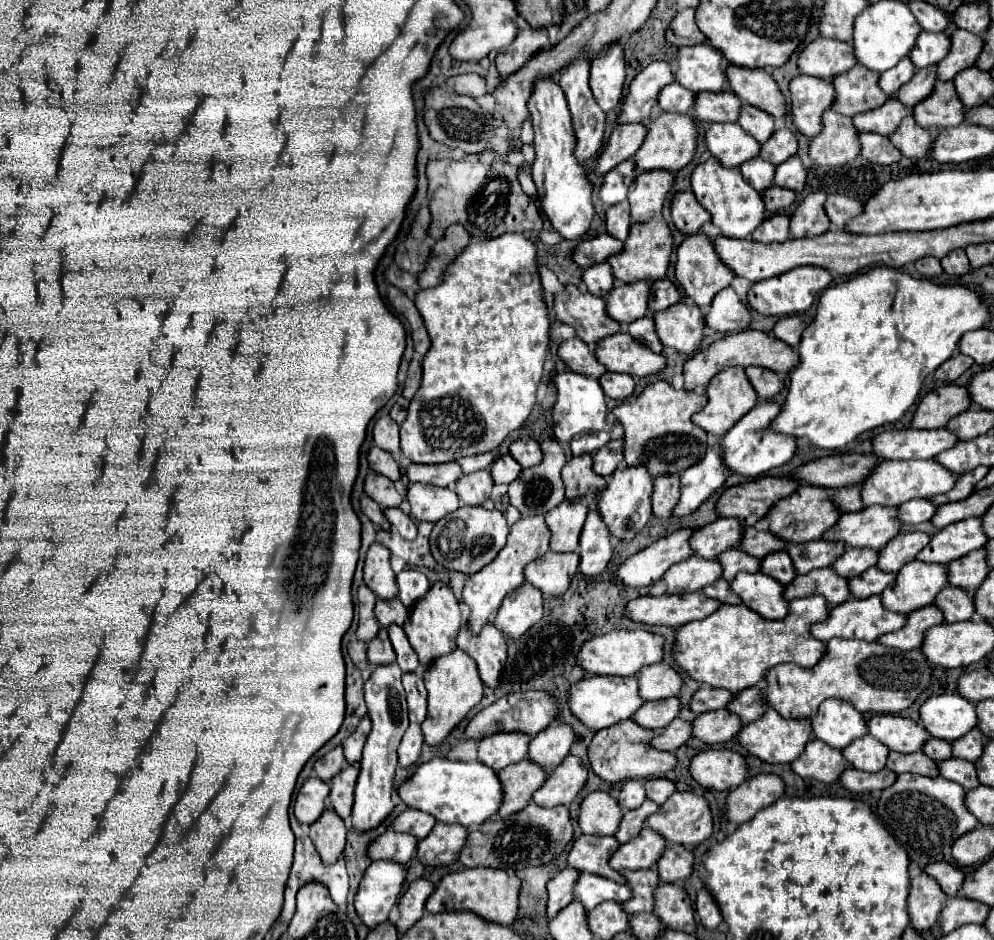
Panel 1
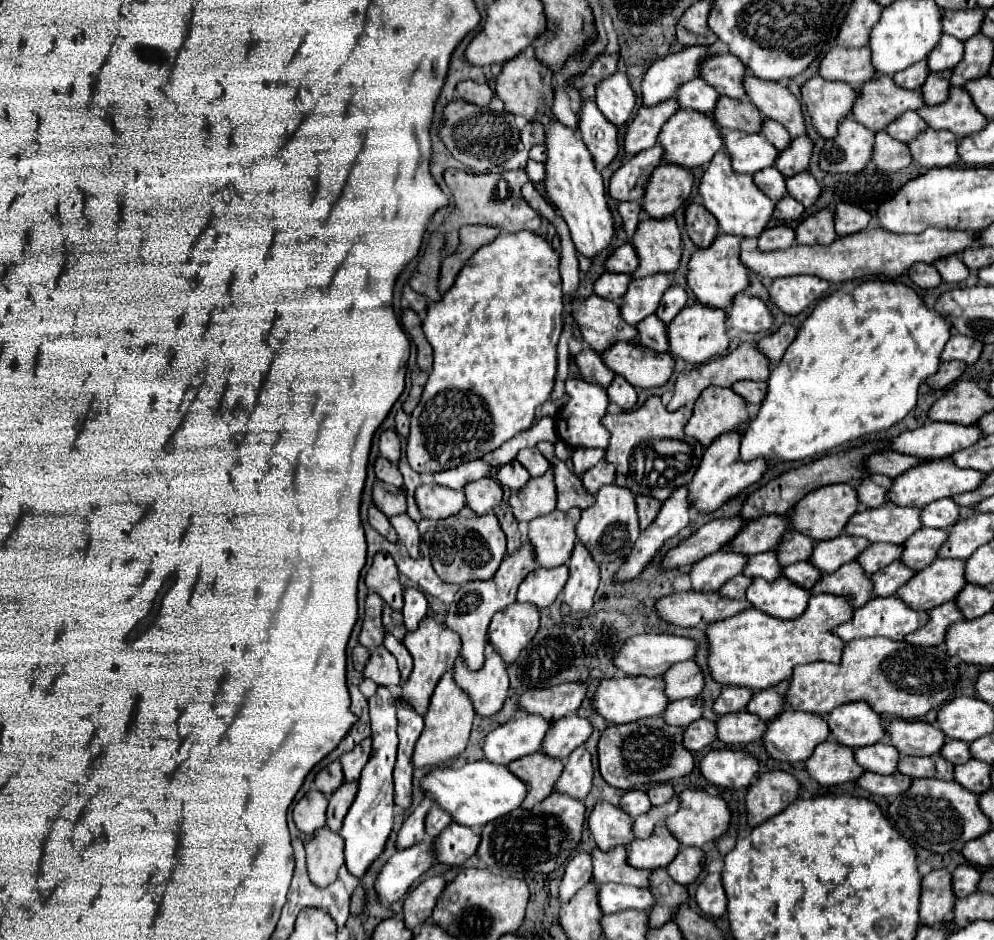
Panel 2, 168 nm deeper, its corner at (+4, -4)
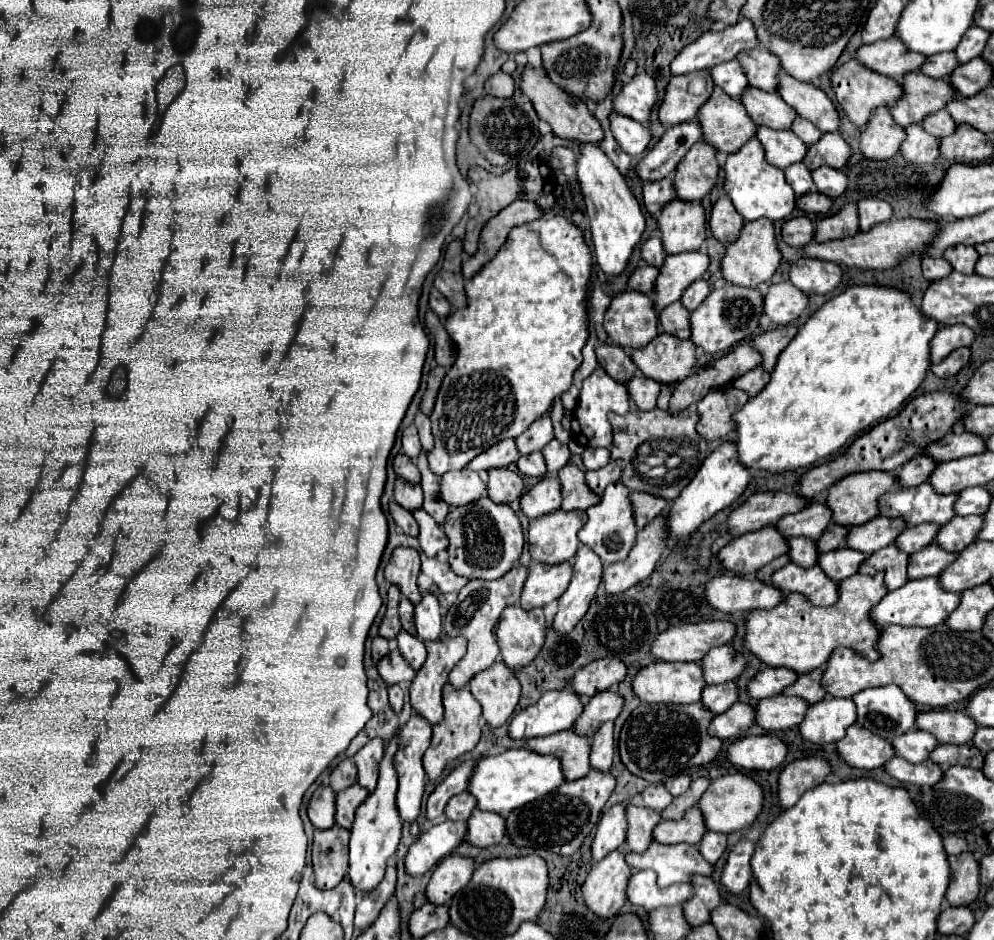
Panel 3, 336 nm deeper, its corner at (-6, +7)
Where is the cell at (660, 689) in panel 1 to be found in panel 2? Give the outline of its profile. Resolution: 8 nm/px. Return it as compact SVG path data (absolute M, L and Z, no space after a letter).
M693 661L675 663L661 679L665 679L665 697L669 701L697 697L703 689L703 675Z

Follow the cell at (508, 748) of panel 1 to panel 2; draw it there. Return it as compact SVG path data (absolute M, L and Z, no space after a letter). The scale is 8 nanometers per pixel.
M521 715L491 731L483 741L483 753L489 763L509 765L529 753L535 753L549 729L549 721L537 715Z

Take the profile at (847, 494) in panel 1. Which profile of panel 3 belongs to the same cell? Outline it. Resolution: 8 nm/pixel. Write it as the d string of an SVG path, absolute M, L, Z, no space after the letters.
M917 456L913 460L909 460L907 464L903 464L903 468L897 472L899 484L901 486L919 486L923 482L927 482L927 476L931 476L931 472L935 470L935 460L931 460L931 456Z

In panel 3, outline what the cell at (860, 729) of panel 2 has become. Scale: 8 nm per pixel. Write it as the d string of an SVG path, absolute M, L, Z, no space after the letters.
M895 684L861 690L853 700L857 704L857 724L887 740L915 728L917 708Z

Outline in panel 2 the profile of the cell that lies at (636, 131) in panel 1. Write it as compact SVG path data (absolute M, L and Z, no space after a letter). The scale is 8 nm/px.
M669 99L655 107L641 107L637 117L631 123L627 123L627 131L623 135L625 155L637 155L639 151L653 147L661 127L675 111L677 111L675 99Z

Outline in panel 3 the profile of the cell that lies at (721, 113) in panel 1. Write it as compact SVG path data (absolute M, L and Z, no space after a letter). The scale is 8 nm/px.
M747 88L741 96L741 102L745 104L749 116L759 126L769 126L775 130L789 130L797 112L783 102L779 94L769 94L759 88Z

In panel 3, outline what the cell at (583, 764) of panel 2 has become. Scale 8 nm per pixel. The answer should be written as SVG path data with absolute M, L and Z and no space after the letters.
M605 722L591 742L591 766L609 772L613 762L613 722Z

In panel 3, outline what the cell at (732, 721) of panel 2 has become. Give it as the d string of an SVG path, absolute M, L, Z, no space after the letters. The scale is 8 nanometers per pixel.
M771 696L757 704L757 724L765 730L787 730L803 722L803 716L811 704L799 696Z

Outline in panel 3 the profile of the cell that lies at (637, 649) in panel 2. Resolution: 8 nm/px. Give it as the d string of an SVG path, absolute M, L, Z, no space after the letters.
M727 620L677 624L661 632L651 652L665 662L699 662L713 646L723 646L733 640L737 626Z

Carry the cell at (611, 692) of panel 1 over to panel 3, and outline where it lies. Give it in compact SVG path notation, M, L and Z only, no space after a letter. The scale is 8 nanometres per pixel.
M655 662L645 666L633 680L633 690L643 702L663 704L693 704L701 702L701 692L707 686L699 662Z

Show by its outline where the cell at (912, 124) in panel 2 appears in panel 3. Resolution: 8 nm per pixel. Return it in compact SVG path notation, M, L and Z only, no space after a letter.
M941 110L941 112L935 112L933 116L927 116L923 120L923 128L937 138L945 138L955 132L957 122L951 118L951 114L947 110Z

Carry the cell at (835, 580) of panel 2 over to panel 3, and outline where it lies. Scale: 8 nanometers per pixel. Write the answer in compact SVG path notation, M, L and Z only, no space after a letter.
M887 546L875 554L871 554L863 564L861 564L861 574L877 574L879 570L885 570L885 586L891 590L901 588L905 582L909 582L907 576L907 560L909 554L895 548L895 546Z

